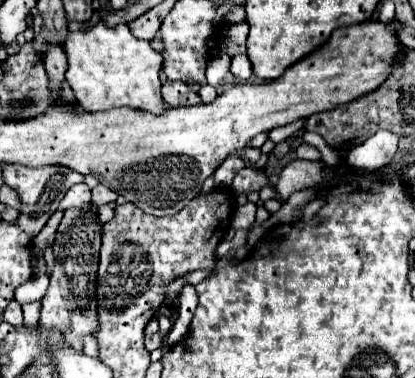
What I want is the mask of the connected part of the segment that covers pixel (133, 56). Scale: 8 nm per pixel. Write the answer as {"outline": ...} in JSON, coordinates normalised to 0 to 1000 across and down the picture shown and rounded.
{"outline":[[[234,61],[214,82],[166,87],[157,140],[166,156],[166,188],[157,209],[200,294],[229,299],[272,283],[349,288],[369,304],[388,304],[398,294],[383,214],[393,151],[369,135],[354,108],[325,103],[301,61],[272,77],[263,77],[253,61]]]}

